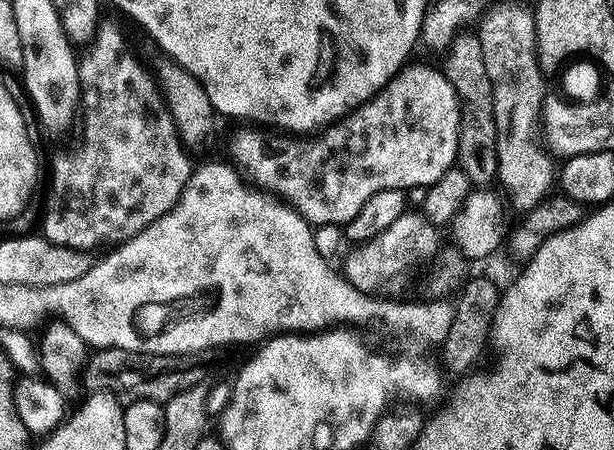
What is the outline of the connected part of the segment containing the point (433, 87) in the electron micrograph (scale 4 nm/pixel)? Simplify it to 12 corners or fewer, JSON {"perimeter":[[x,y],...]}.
{"perimeter":[[406,64],[316,135],[229,137],[233,168],[314,227],[454,168],[461,103]]}

